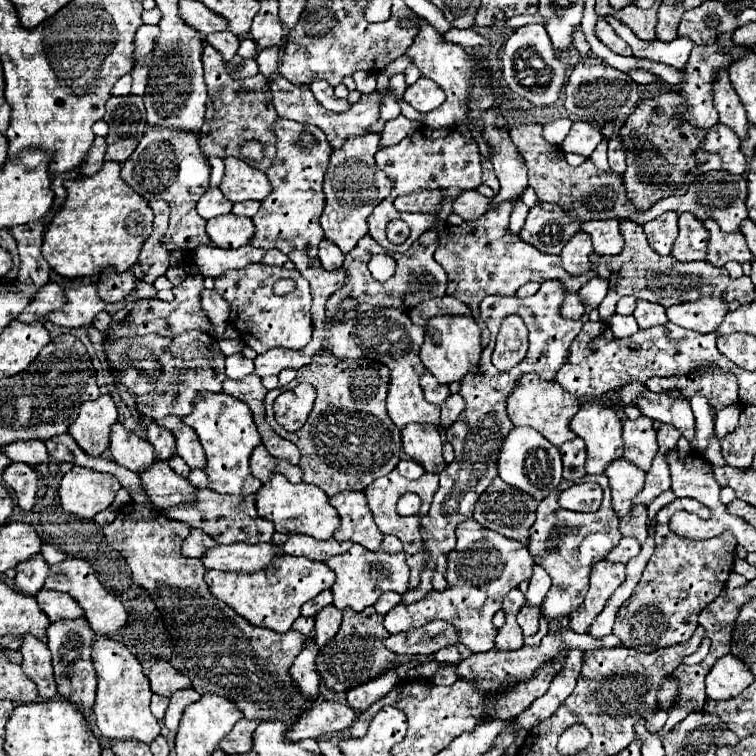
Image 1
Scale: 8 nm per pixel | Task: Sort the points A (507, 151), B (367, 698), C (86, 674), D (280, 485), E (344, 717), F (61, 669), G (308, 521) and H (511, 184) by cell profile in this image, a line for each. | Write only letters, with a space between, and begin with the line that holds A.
A H
B
C F
D G
E

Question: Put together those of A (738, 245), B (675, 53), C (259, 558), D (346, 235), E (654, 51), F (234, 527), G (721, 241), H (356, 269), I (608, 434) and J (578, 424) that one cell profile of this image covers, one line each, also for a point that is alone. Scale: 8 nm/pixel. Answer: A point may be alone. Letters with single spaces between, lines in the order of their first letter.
A G
B E
C
D
F
H
I J

